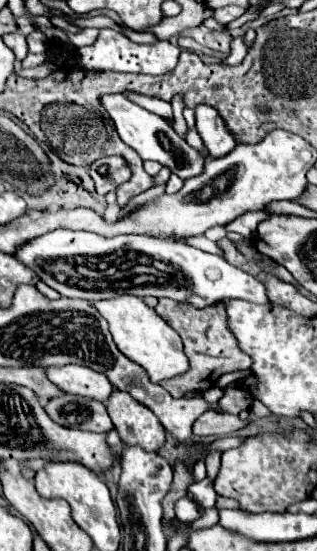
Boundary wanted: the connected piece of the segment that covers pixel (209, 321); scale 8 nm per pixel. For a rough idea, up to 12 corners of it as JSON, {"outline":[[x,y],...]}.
{"outline":[[158,299],[182,337],[190,369],[160,385],[172,397],[206,391],[250,369],[228,329],[226,303],[194,309]]}

